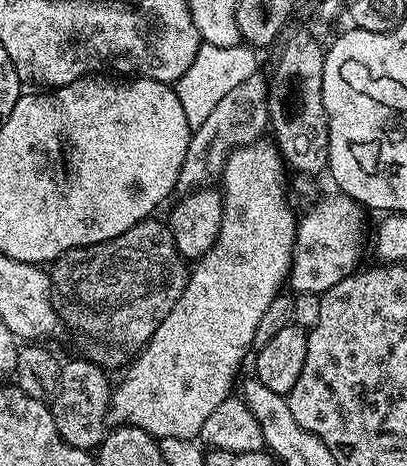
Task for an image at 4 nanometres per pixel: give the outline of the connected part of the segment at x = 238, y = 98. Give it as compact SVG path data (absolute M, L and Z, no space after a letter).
M265 75L262 76L251 76L241 85L234 86L233 90L214 106L202 126L193 131L176 183L176 192L179 195L187 195L215 183L223 175L225 163L234 149L255 143L263 137L262 132L265 133L269 127L269 81Z

